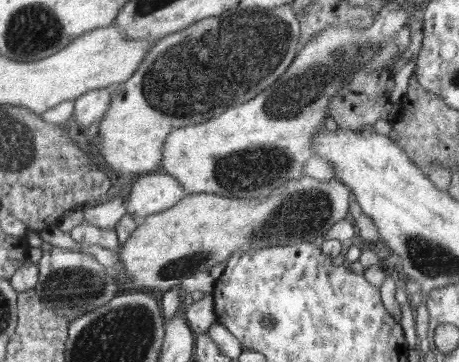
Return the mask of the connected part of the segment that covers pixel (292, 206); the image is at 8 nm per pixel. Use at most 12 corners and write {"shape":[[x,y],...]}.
{"shape":[[302,176],[187,194],[117,251],[154,297],[238,251],[329,238],[354,199]]}

